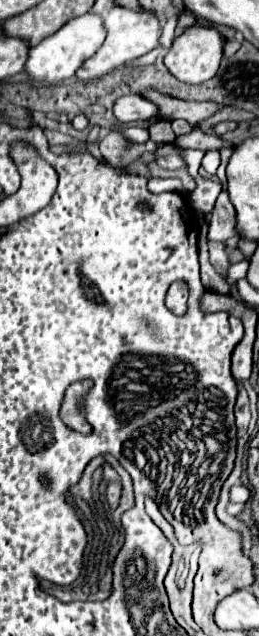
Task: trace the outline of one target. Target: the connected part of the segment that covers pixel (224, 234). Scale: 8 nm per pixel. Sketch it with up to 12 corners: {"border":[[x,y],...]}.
{"border":[[227,191],[215,203],[209,241],[225,243],[235,231],[235,207]]}

